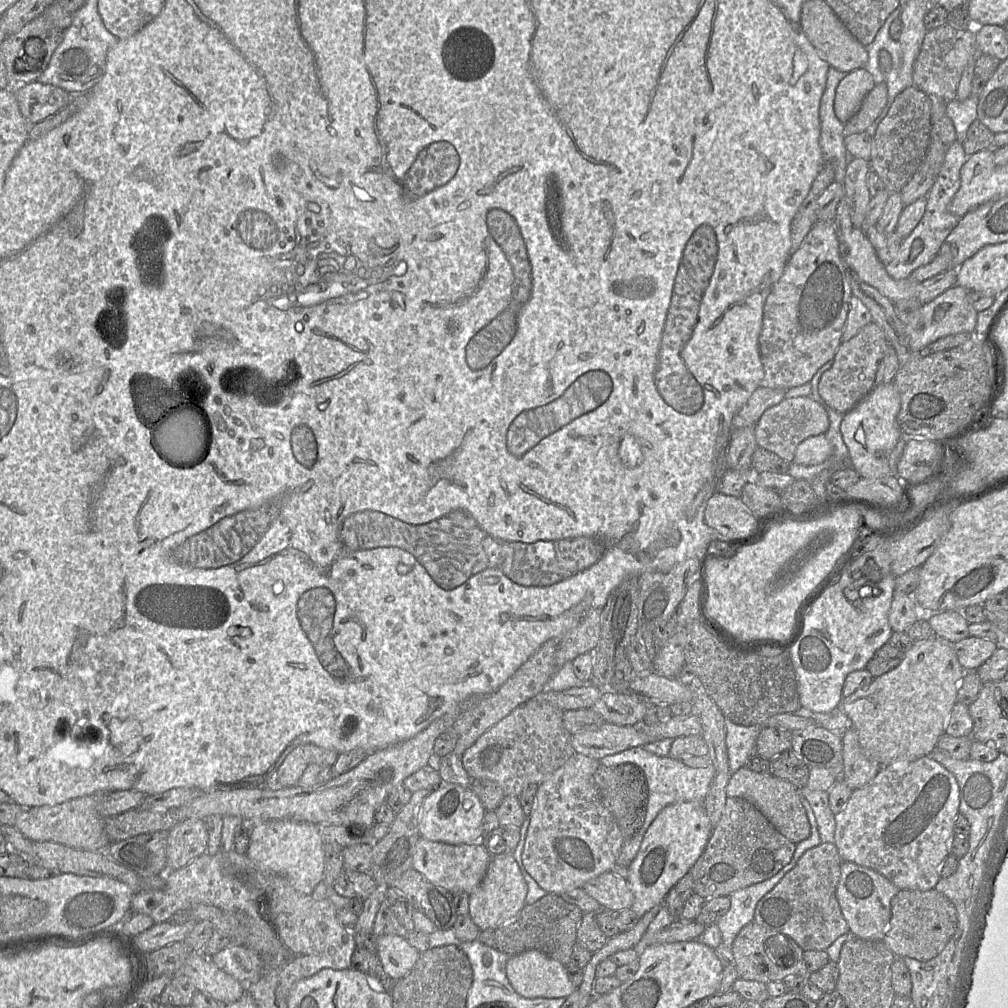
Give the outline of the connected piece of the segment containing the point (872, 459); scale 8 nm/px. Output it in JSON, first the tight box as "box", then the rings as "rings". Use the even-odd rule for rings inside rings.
{"box":[840,383,902,478],"rings":[[[893,383],[874,386],[872,391],[860,401],[851,411],[845,414],[840,429],[843,440],[849,450],[852,468],[861,478],[881,478],[895,475],[889,466],[889,457],[897,445],[902,432],[897,423],[897,415],[900,410],[900,395]]]}

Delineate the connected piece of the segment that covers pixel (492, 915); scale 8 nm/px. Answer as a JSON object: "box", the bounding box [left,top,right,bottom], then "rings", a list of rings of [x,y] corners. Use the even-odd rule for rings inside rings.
{"box":[469,854,527,930],"rings":[[[511,854],[492,856],[482,882],[469,894],[469,911],[480,930],[497,928],[514,919],[526,905],[527,883]]]}

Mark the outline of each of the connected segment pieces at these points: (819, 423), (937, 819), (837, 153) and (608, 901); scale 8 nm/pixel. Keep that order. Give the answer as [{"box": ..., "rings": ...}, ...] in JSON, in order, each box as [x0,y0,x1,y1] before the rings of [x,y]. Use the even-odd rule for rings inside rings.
[{"box":[755,397,830,463],"rings":[[[810,397],[784,398],[767,409],[755,424],[755,438],[759,447],[777,454],[792,463],[798,445],[812,436],[825,434],[830,421],[825,409]]]},{"box":[835,756,959,891],"rings":[[[922,756],[908,762],[894,762],[883,766],[875,778],[866,786],[853,791],[845,808],[835,815],[835,846],[843,862],[852,862],[869,868],[884,876],[899,890],[927,891],[933,889],[940,877],[940,866],[949,855],[949,843],[954,836],[953,826],[959,814],[959,786],[955,776],[929,756]]]},{"box":[819,68,851,182],"rings":[[[829,68],[825,90],[819,106],[820,147],[825,163],[834,167],[835,181],[837,182],[843,182],[847,163],[851,158],[844,145],[845,124],[838,119],[834,109],[836,88],[846,74],[835,68]]]},{"box":[582,871,634,912],"rings":[[[610,871],[587,881],[582,888],[608,911],[619,912],[631,908],[634,902],[627,880]]]}]

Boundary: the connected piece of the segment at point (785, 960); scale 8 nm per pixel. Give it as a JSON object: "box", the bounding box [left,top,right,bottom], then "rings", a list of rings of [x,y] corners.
{"box":[730,922,808,984],"rings":[[[751,922],[744,926],[735,938],[730,950],[730,957],[739,978],[766,984],[782,982],[795,975],[808,976],[803,952],[802,948],[788,935]]]}

